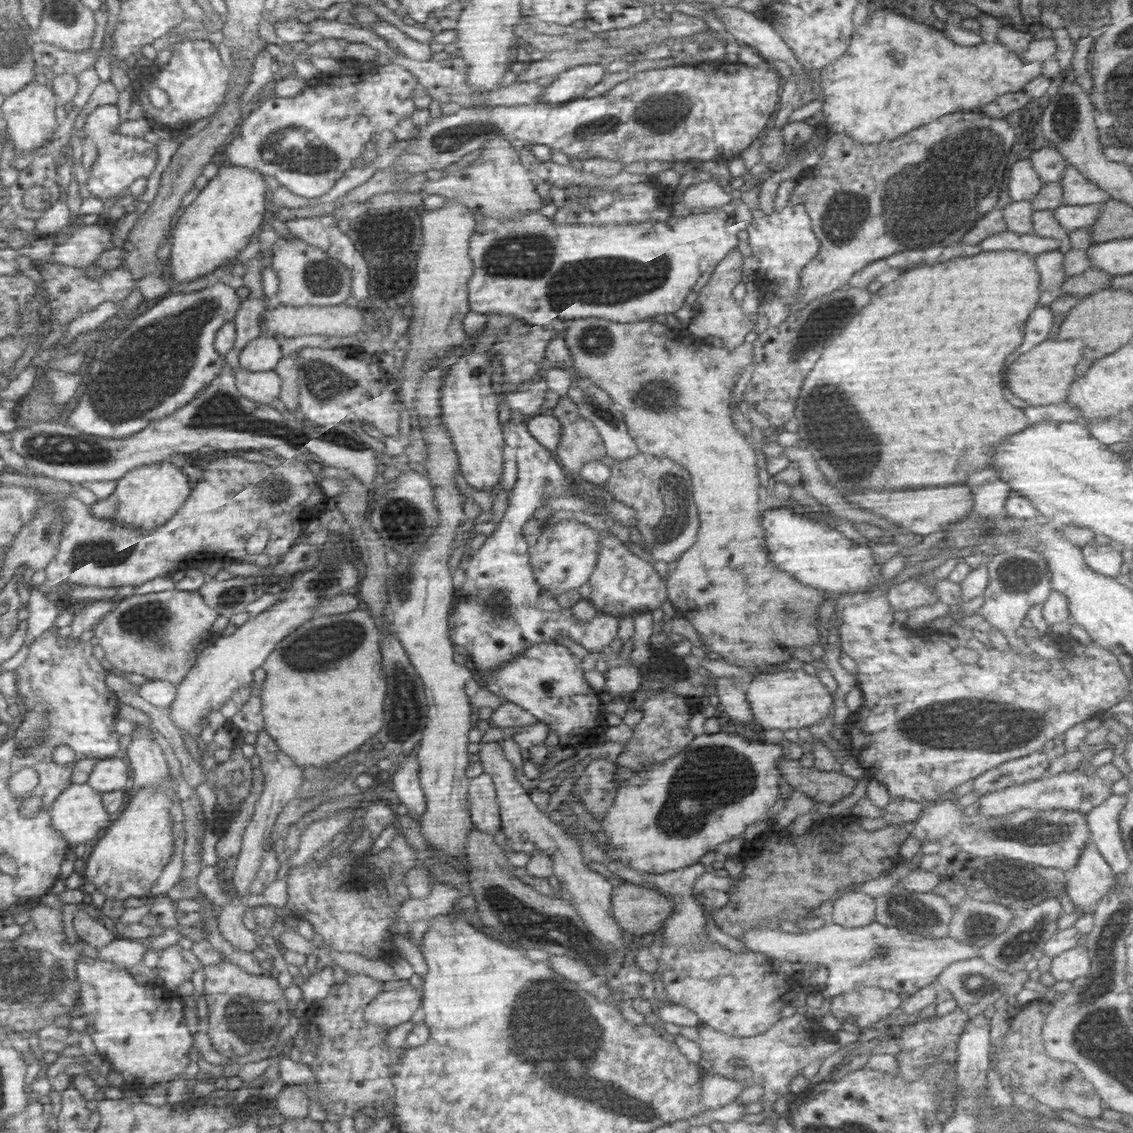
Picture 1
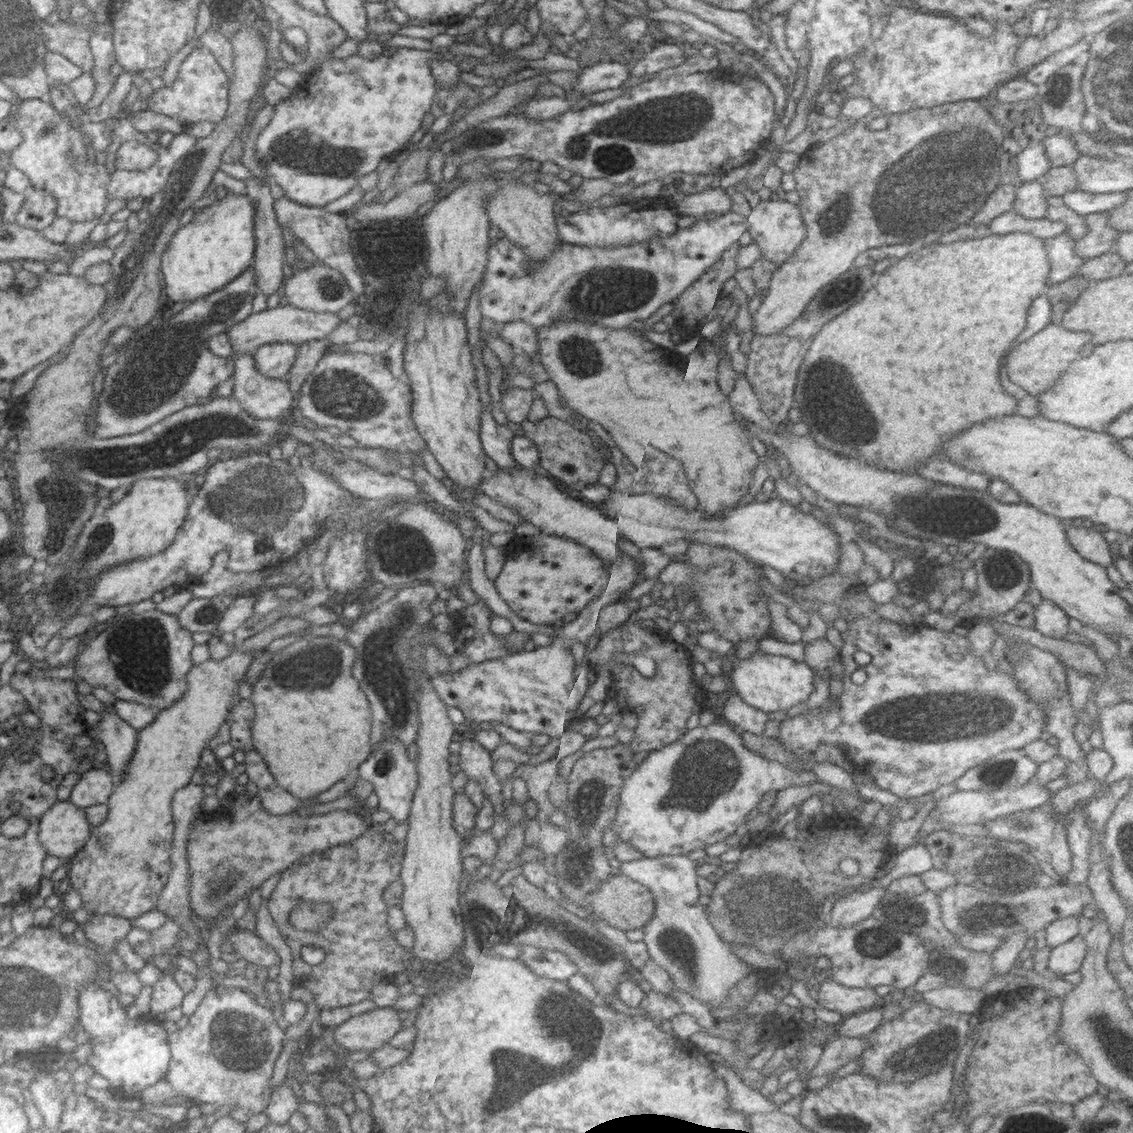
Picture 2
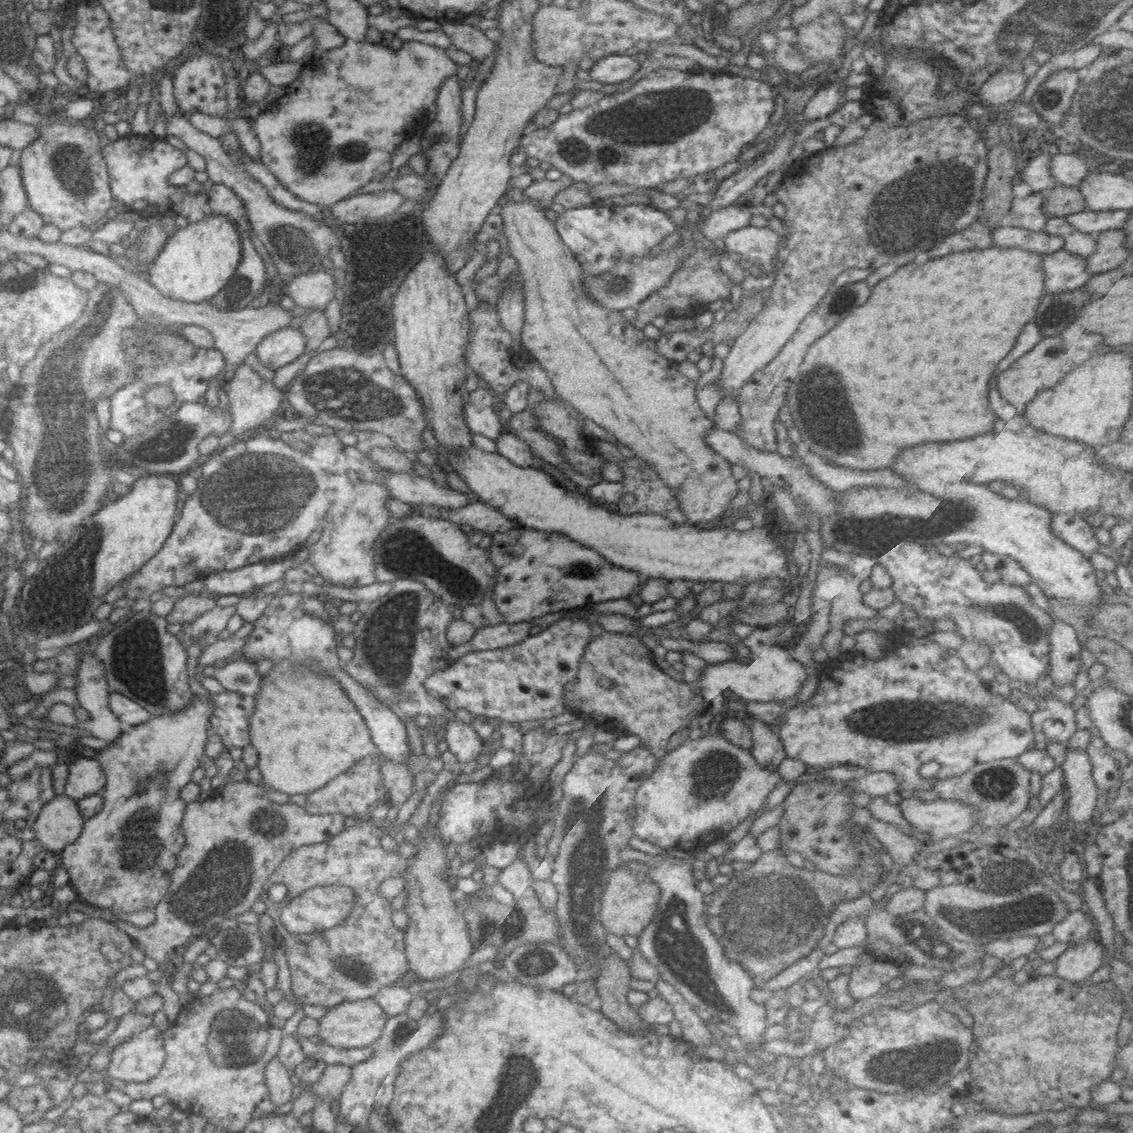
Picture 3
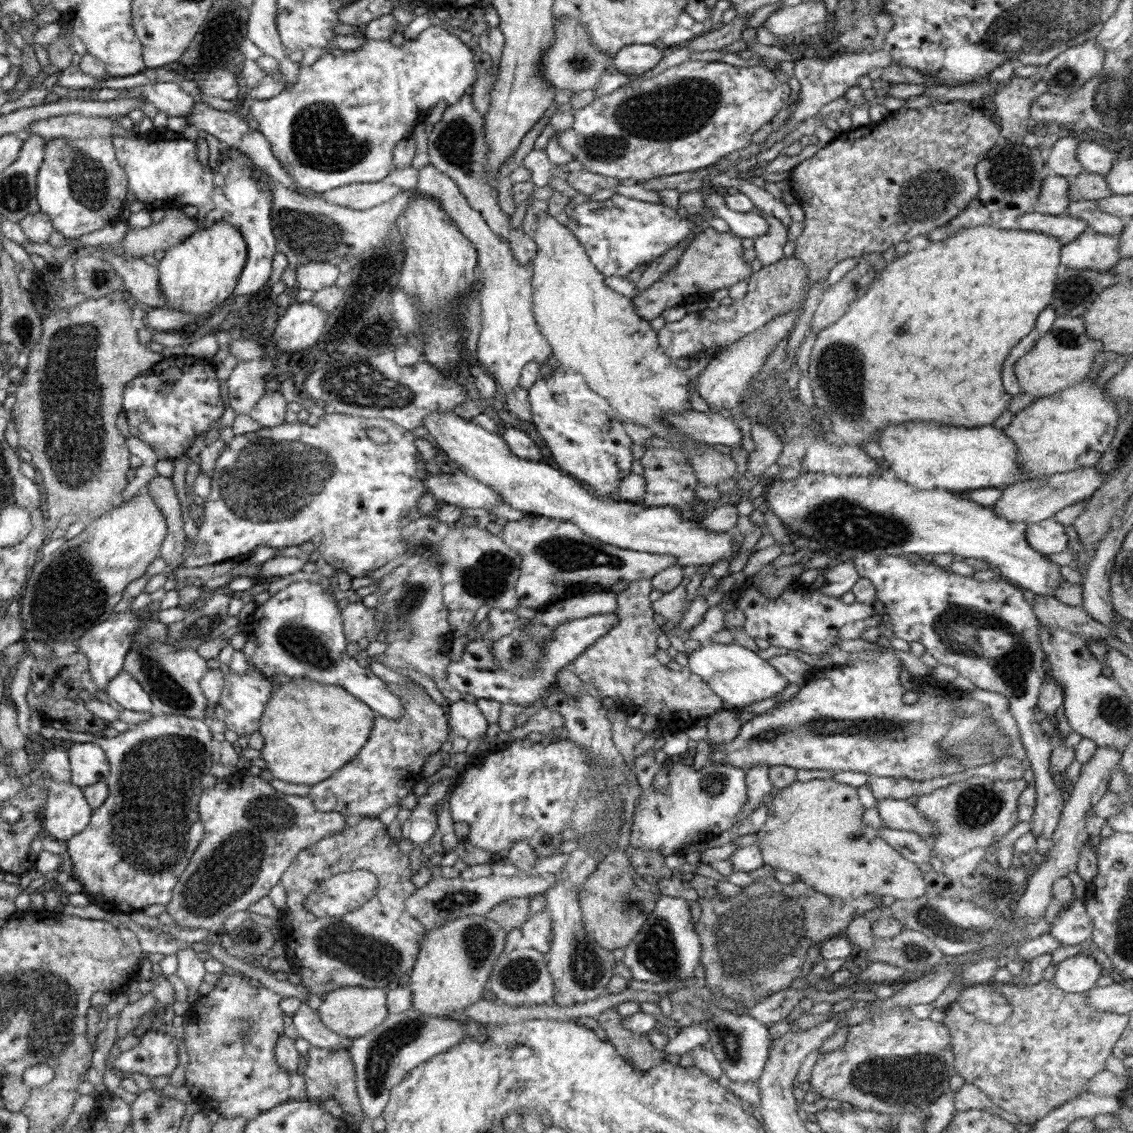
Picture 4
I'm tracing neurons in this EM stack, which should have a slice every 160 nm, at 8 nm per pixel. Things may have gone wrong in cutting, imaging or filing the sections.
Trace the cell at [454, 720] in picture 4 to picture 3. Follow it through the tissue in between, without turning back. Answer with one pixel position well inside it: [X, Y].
[462, 742]

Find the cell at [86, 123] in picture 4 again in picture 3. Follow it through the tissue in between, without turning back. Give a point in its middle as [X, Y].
[16, 136]

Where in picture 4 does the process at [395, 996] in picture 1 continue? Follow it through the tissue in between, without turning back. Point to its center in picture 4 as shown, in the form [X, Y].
[352, 1013]

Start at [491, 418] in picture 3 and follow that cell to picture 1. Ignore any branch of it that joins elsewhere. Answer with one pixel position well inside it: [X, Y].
[501, 611]

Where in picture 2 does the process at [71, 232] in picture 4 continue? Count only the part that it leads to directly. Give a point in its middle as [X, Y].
[55, 158]

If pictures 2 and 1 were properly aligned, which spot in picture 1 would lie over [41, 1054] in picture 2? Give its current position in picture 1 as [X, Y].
[56, 1036]

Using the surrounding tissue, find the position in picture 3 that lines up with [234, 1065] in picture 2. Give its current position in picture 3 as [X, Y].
[229, 1062]

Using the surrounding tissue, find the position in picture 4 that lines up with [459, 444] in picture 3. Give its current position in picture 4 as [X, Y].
[469, 434]

